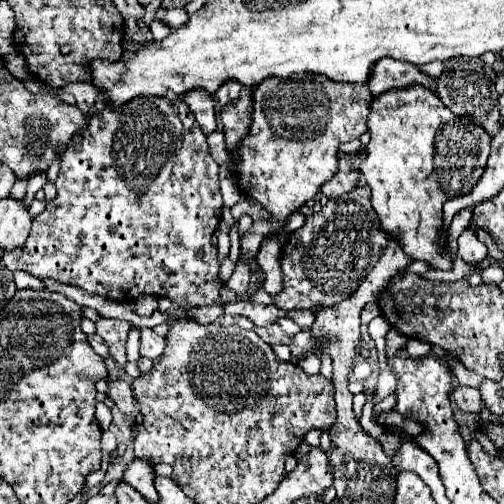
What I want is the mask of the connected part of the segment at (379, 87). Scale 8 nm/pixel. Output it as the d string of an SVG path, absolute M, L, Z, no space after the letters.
M381 58L375 64L369 78L369 90L373 92L373 96L407 86L425 86L437 94L437 78L427 76L419 70L419 66L411 66L409 62L395 62L393 58Z

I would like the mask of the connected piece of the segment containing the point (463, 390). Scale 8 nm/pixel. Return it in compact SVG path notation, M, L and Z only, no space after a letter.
M459 386L453 392L453 400L455 404L463 410L463 412L473 412L473 414L481 414L487 406L479 394L479 390L475 388L467 388L467 386Z

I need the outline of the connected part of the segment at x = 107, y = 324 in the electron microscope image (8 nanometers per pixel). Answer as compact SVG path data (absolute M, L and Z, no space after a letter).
M101 318L97 322L97 334L105 340L109 346L109 354L117 360L117 364L125 364L125 342L127 334L131 330L131 324L125 320L115 320L115 318Z

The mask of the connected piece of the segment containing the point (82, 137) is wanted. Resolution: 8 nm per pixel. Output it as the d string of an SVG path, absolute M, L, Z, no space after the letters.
M167 92L163 98L137 98L117 110L103 108L85 130L73 136L61 158L55 188L57 196L33 220L25 246L3 252L3 264L11 272L23 270L124 302L143 294L169 298L179 308L219 302L221 262L217 246L211 242L223 208L219 166L207 150L205 134L179 96Z

